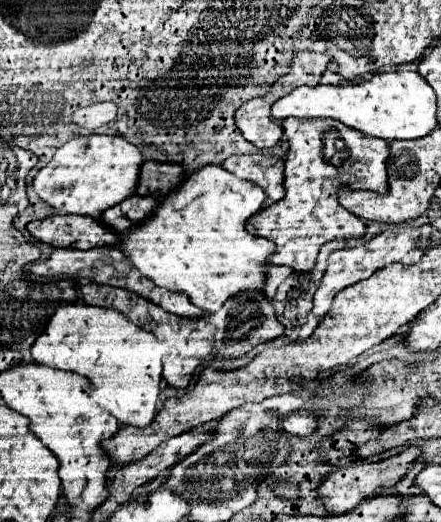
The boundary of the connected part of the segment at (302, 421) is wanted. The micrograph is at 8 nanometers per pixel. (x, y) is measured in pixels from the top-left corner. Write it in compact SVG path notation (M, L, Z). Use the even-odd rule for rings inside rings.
M289 414L283 420L283 430L297 436L307 436L317 428L317 420L311 414Z

